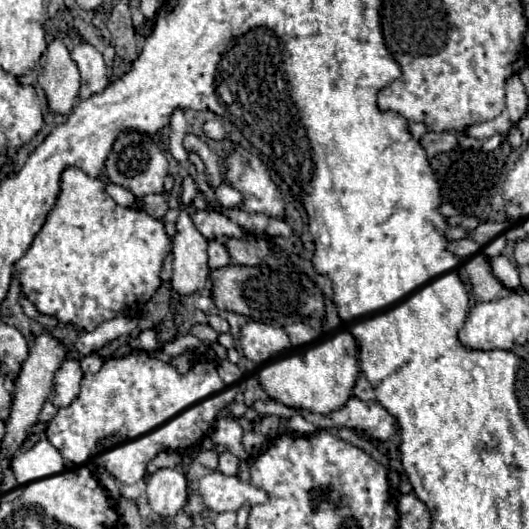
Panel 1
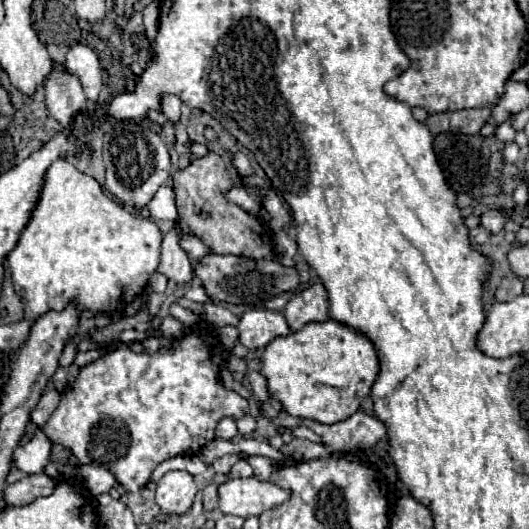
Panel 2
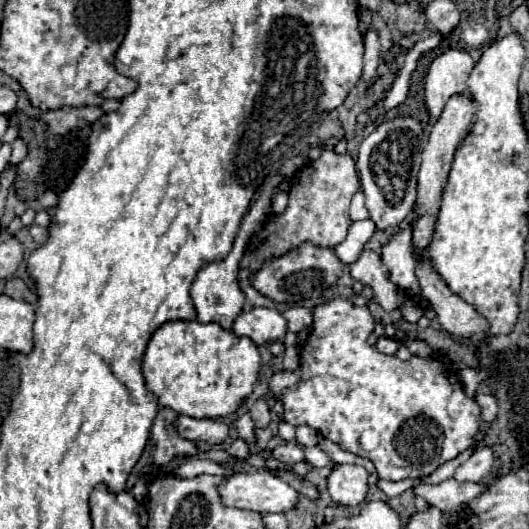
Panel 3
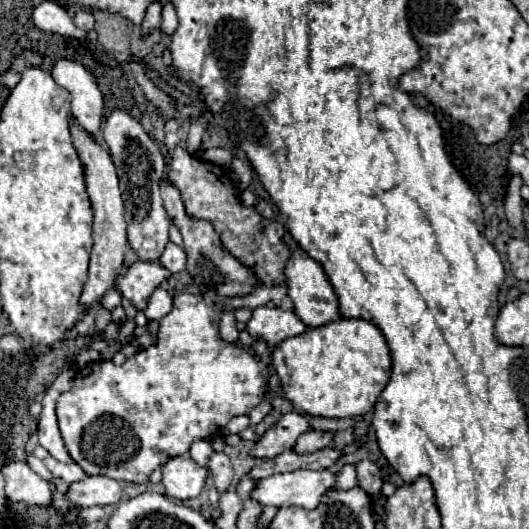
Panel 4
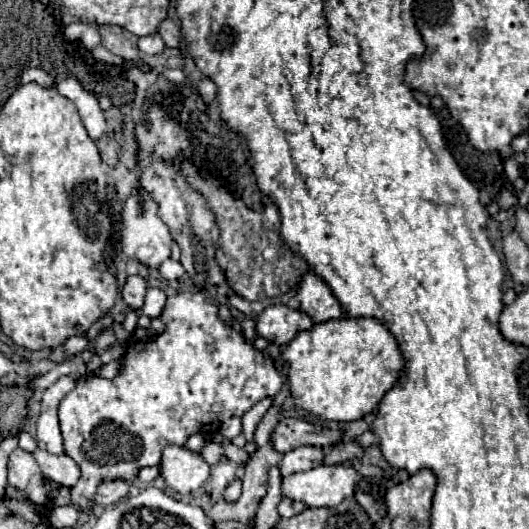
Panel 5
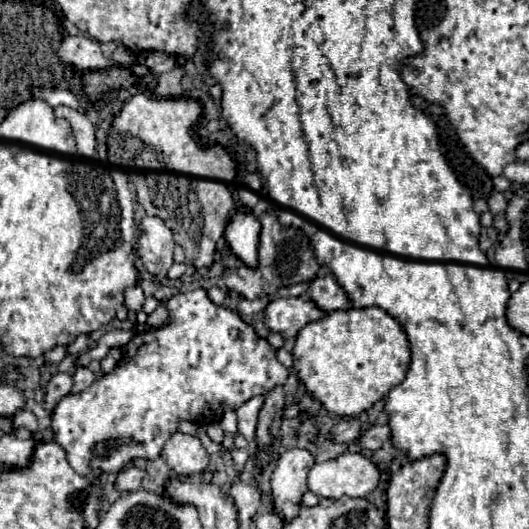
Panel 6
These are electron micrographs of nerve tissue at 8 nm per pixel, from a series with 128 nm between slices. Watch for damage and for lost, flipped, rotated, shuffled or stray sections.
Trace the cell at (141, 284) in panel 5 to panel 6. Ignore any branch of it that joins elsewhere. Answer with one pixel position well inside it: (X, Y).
(134, 298)

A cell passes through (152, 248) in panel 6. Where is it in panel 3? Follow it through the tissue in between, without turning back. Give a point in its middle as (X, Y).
(387, 161)

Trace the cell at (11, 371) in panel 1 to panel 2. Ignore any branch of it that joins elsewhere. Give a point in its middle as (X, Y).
(80, 246)

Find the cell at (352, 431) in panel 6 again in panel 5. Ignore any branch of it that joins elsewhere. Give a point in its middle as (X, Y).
(291, 434)

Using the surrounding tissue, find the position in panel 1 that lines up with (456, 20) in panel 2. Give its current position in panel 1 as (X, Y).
(460, 27)

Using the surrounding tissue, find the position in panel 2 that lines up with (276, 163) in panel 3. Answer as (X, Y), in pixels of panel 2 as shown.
(252, 163)

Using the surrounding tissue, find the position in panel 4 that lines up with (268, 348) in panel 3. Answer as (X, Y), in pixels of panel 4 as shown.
(260, 348)

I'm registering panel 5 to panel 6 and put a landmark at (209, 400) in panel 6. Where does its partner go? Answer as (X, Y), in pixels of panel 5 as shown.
(208, 405)

